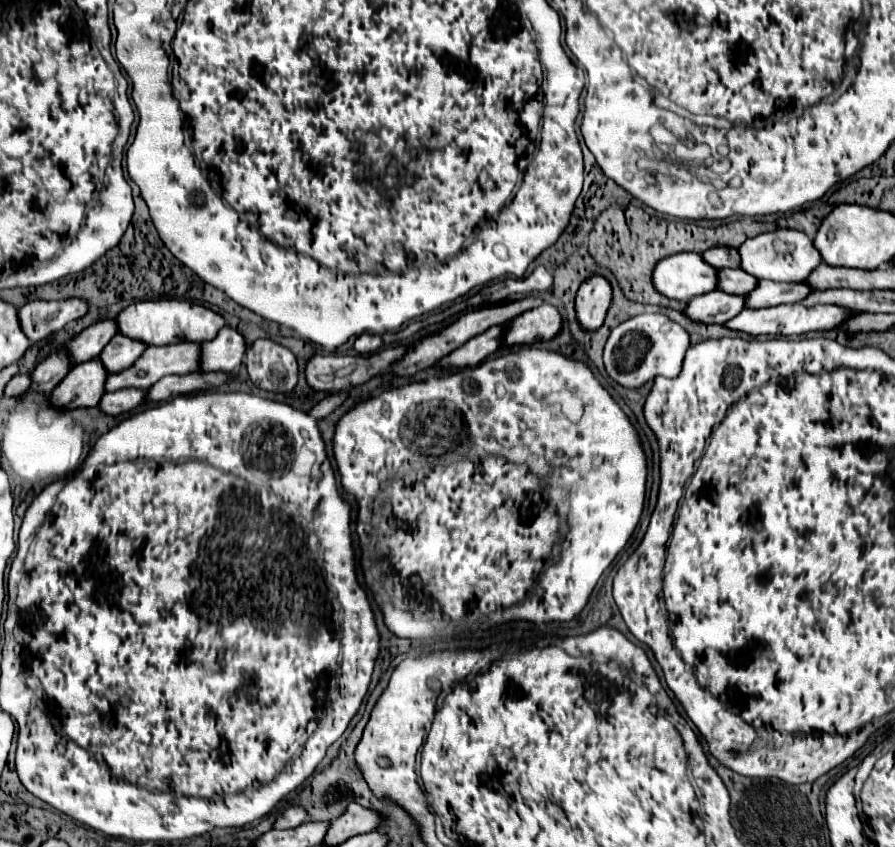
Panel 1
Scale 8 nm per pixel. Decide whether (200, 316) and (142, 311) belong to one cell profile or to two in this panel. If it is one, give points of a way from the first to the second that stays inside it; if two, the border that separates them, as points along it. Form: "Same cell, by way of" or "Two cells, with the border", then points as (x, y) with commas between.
Same cell, by way of (171, 312)

